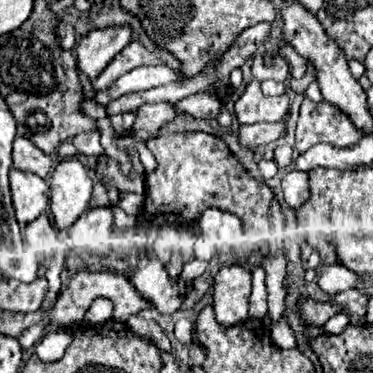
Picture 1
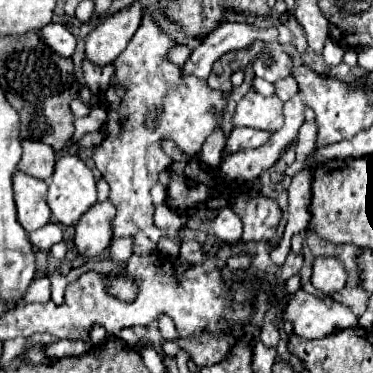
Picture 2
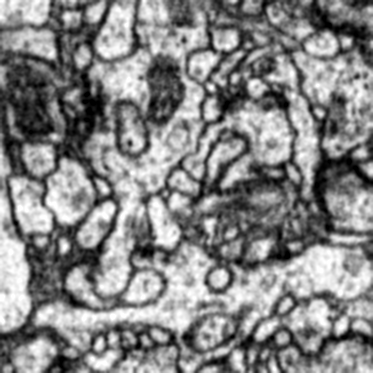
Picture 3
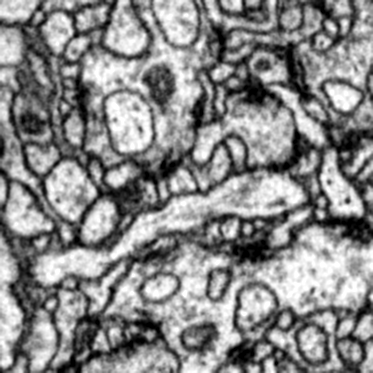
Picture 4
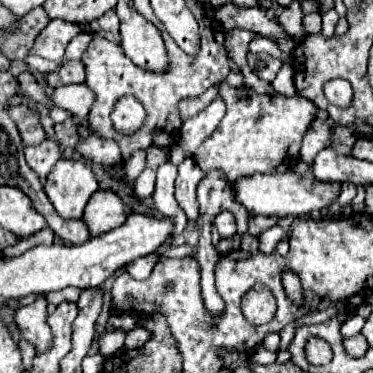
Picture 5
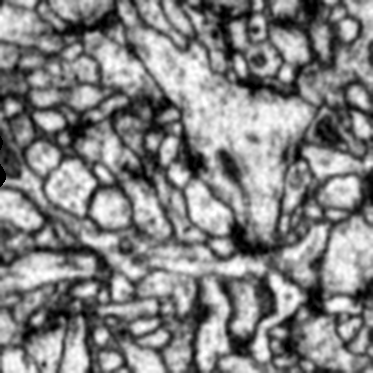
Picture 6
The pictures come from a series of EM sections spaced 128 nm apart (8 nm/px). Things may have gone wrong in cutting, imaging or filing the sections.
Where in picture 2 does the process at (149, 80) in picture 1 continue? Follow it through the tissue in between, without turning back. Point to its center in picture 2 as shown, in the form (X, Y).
(229, 37)

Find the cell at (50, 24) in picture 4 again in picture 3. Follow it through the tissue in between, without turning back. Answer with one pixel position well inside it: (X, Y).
(72, 20)

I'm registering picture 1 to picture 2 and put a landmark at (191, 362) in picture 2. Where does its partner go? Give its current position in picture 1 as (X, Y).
(196, 362)

